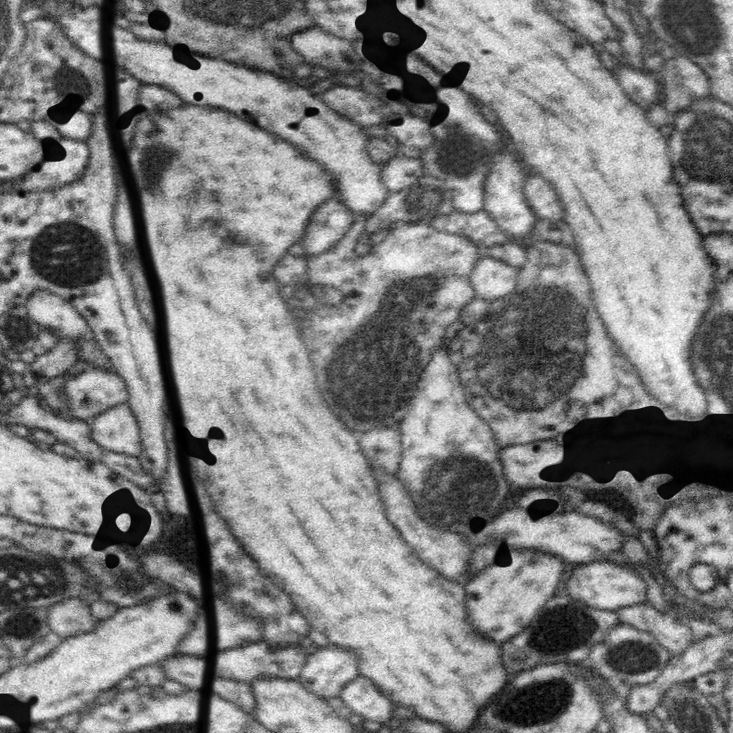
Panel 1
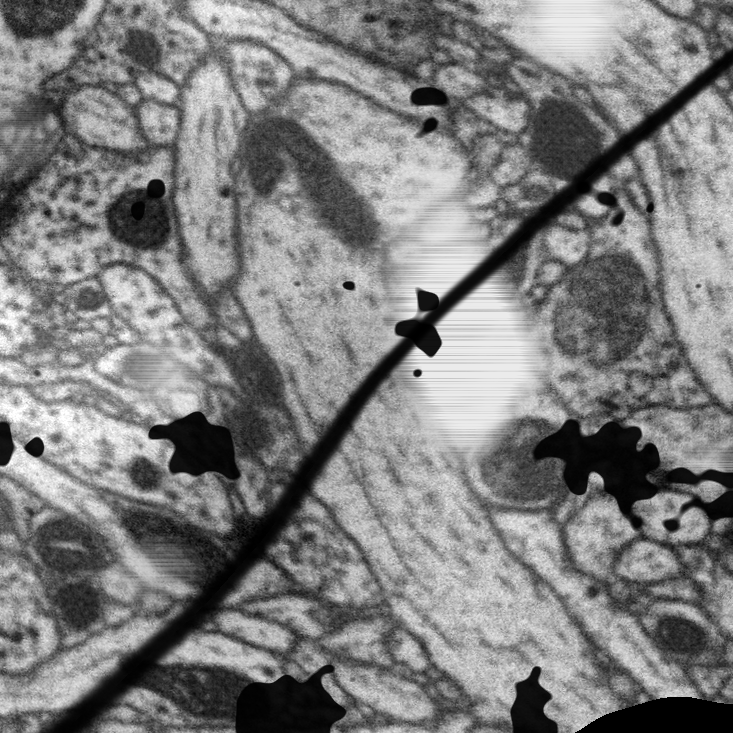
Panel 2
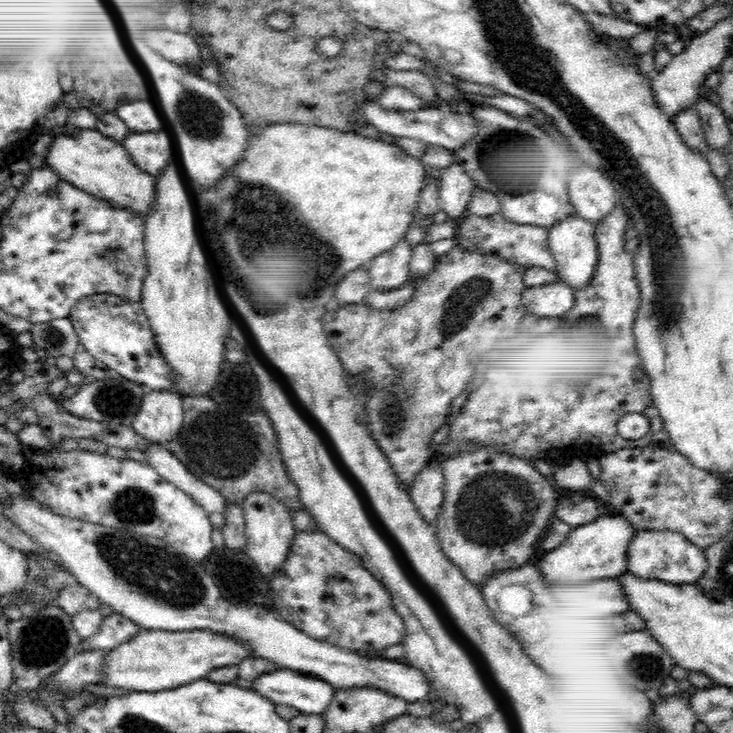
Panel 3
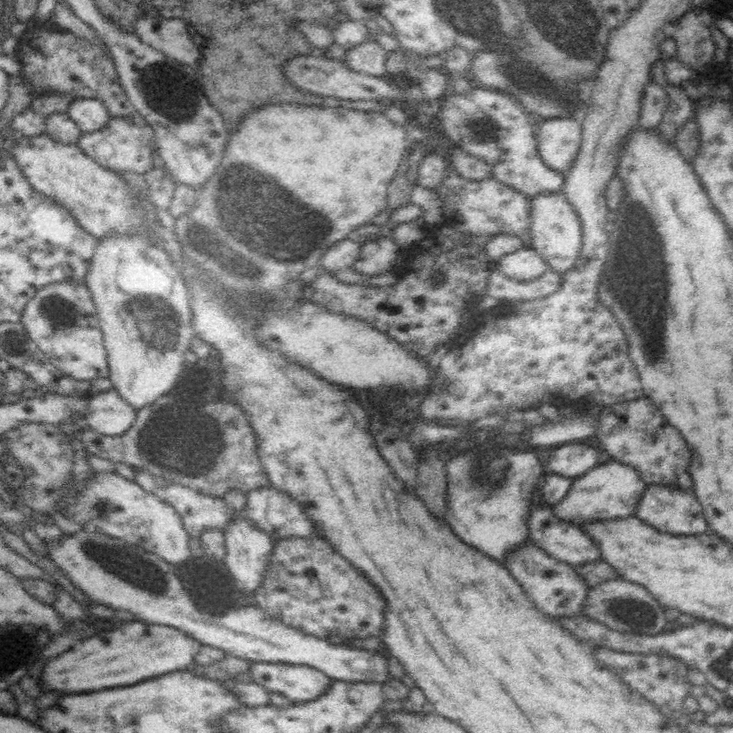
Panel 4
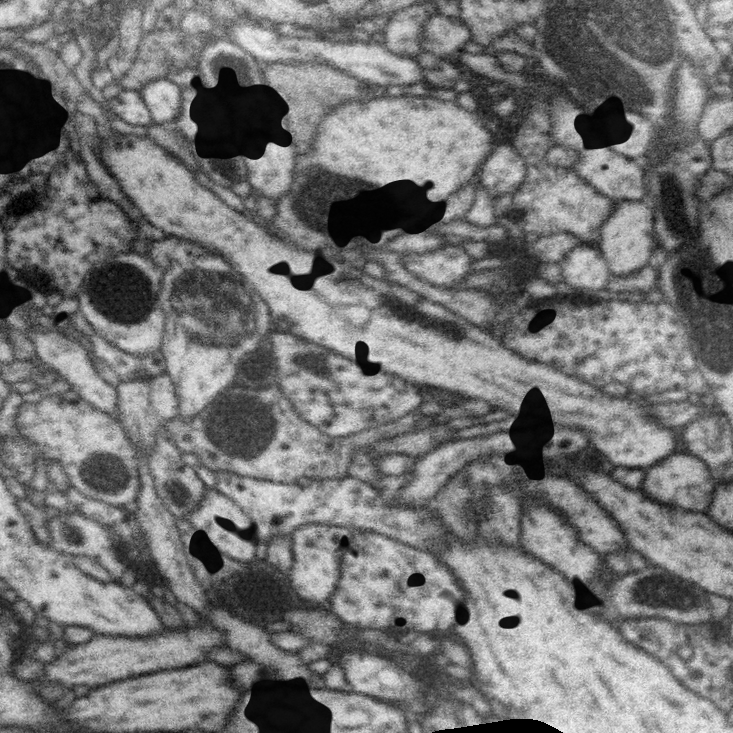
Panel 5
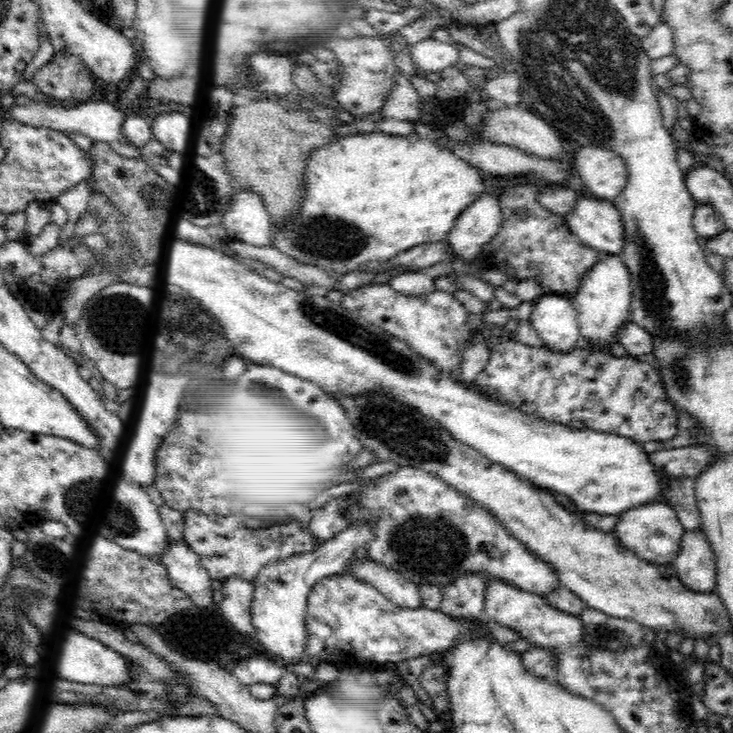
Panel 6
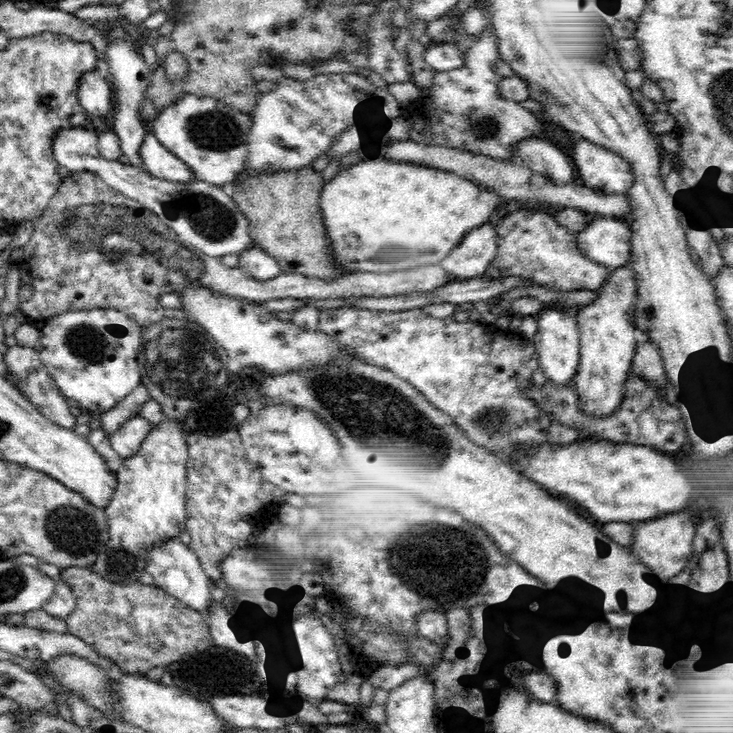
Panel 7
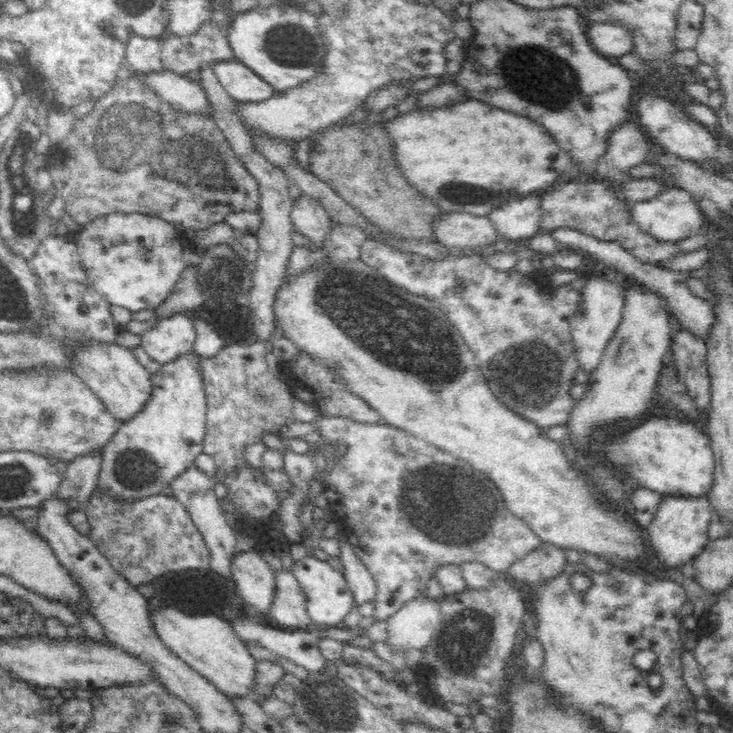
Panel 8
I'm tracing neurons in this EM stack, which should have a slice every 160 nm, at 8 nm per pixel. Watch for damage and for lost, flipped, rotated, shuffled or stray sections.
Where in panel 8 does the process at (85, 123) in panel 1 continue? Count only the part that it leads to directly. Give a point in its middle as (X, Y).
(243, 86)

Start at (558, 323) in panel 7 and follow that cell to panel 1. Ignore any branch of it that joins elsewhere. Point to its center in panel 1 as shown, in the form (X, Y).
(492, 280)

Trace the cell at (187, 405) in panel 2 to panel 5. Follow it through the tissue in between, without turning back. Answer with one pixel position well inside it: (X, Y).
(163, 394)

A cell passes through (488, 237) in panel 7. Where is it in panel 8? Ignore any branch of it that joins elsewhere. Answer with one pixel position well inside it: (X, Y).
(521, 220)

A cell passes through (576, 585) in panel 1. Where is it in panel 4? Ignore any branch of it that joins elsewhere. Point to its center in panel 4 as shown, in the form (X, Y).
(571, 544)

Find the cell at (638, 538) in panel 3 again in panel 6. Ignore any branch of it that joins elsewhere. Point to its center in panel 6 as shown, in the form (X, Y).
(696, 564)

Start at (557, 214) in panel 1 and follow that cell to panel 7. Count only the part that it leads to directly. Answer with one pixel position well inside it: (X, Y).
(605, 173)

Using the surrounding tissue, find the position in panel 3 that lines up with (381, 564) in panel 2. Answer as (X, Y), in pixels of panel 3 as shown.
(395, 601)

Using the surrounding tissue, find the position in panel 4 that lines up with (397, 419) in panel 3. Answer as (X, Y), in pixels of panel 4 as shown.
(387, 383)

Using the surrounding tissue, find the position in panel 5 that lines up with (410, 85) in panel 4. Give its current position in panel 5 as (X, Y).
(474, 75)

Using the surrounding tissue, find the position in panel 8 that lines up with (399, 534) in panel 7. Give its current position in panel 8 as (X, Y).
(415, 471)

